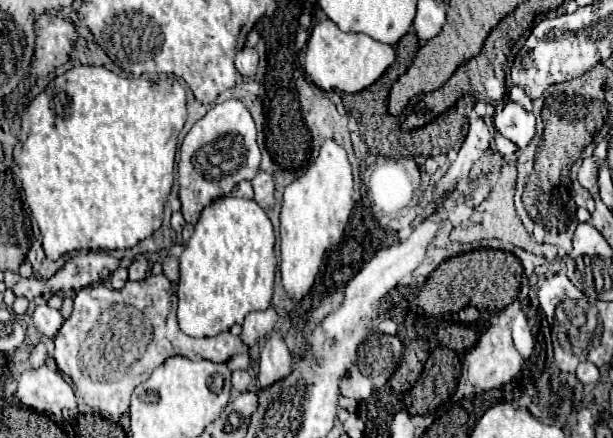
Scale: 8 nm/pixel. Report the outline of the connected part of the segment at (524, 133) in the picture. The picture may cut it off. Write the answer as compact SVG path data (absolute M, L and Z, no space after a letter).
M508 101L504 109L496 113L494 127L500 135L512 139L520 149L524 149L536 133L536 117L526 111L520 103Z

